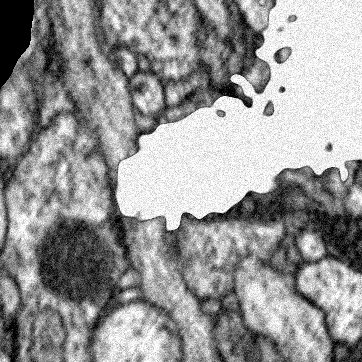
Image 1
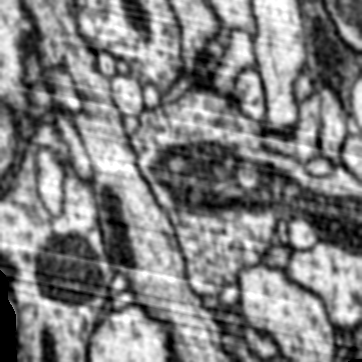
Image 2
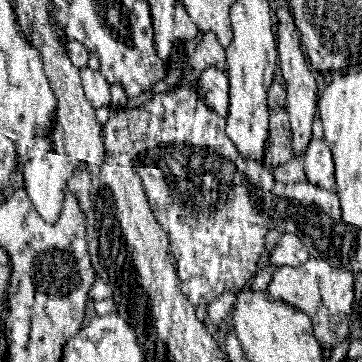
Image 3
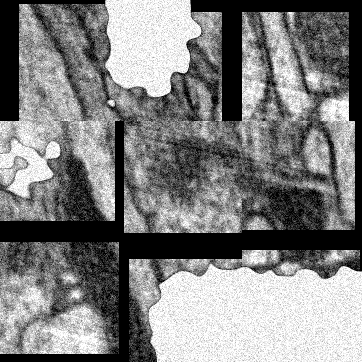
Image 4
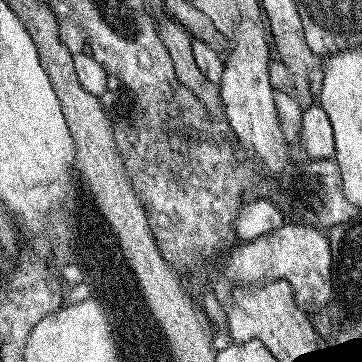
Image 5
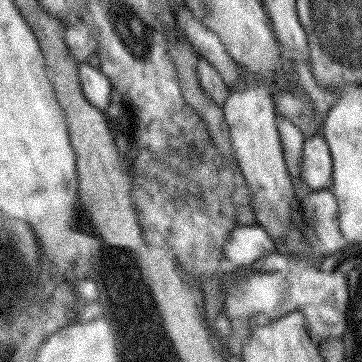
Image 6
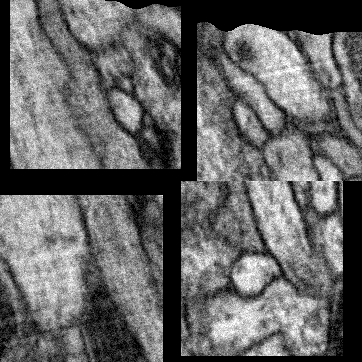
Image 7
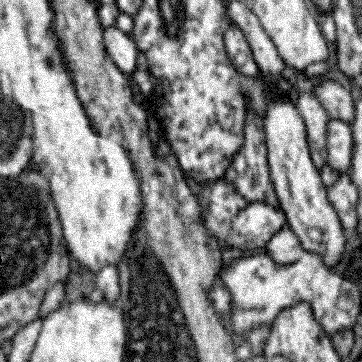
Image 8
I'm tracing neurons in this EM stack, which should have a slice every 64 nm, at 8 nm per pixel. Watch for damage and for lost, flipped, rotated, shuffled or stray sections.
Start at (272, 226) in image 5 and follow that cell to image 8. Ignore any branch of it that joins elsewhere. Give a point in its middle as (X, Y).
(257, 224)

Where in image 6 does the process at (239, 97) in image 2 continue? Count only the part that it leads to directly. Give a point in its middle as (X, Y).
(210, 80)

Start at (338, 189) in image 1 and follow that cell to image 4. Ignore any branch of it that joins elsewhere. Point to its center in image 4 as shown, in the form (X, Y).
(298, 106)

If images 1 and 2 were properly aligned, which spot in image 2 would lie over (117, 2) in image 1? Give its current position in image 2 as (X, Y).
(89, 6)

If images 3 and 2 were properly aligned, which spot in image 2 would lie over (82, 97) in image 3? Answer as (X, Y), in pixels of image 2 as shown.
(115, 103)

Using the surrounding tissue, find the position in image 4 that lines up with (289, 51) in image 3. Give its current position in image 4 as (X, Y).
(282, 65)

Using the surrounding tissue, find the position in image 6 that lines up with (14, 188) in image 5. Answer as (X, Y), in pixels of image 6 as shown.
(11, 195)

